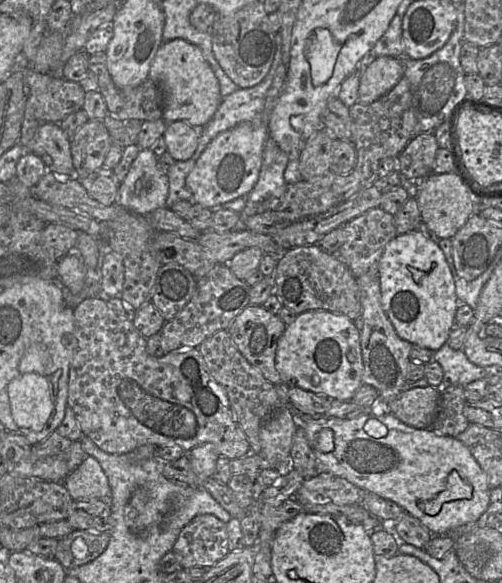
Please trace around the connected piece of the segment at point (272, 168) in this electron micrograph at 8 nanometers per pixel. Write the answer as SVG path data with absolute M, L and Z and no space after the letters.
M268 136L263 148L262 165L260 168L258 180L255 183L252 190L248 193L248 195L243 196L245 206L239 213L239 221L232 231L246 230L244 223L248 217L257 214L258 204L260 204L263 200L267 198L279 197L283 194L286 185L286 181L284 179L284 171L286 169L289 160L297 156L298 155L289 155L288 153L284 152L276 144L276 142L271 137Z

